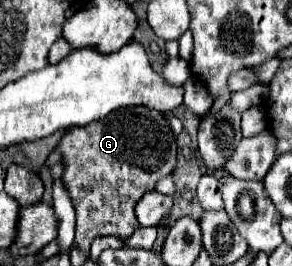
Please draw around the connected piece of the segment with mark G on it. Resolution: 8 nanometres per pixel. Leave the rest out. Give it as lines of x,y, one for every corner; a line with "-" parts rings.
145,106
121,108
85,128
69,128
57,150
63,152
63,180
77,212
75,244
89,250
97,236
129,238
137,228
135,204
159,178
175,170
177,144
169,120

